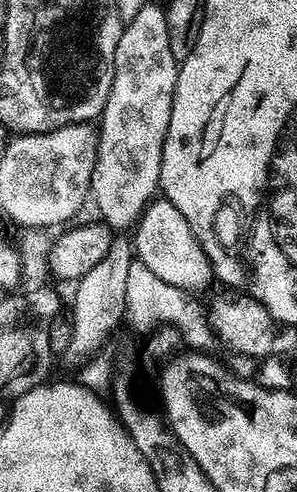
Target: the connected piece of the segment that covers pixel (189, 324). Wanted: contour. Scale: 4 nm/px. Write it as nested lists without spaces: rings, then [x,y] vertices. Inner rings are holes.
[[[134,260],[130,264],[130,273],[126,279],[124,322],[142,336],[161,324],[172,326],[180,332],[185,347],[196,352],[207,351],[207,346],[214,342],[212,327],[208,324],[205,309],[192,298],[195,297],[189,291],[174,288],[174,284],[166,284],[166,280],[158,280],[158,276],[154,276],[154,272],[146,268],[146,264]]]

